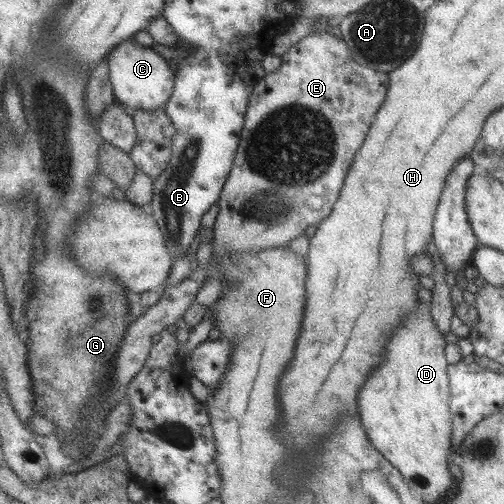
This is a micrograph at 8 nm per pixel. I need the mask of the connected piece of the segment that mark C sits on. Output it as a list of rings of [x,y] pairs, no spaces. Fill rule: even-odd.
[[[133,38],[122,41],[110,52],[110,80],[115,99],[136,110],[158,110],[172,97],[175,72],[170,64],[150,46],[136,44]]]

